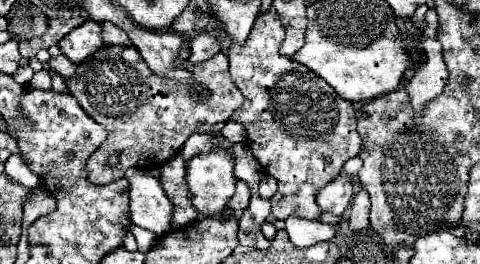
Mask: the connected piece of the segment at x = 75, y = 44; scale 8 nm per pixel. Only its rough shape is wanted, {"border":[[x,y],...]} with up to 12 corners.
{"border":[[85,21],[59,43],[73,63],[103,47],[101,25]]}

